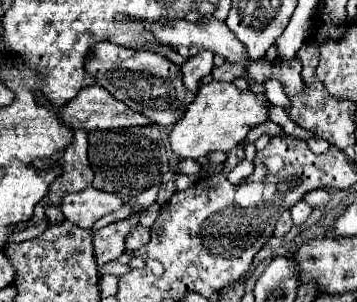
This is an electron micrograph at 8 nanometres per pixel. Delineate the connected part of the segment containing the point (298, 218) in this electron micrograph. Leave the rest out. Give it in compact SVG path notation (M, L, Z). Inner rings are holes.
M301 201L291 207L291 219L293 219L293 225L297 225L297 227L301 227L309 215L311 215L311 207Z

